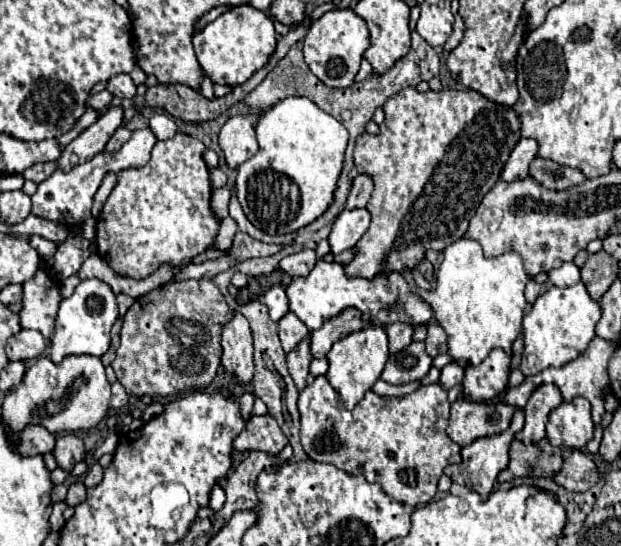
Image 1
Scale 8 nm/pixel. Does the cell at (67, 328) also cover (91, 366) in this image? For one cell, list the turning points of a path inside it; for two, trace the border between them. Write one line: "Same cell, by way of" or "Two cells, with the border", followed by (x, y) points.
Two cells, with the border (50, 358), (56, 364), (62, 363), (62, 360), (67, 355), (92, 355), (93, 357), (101, 358)

